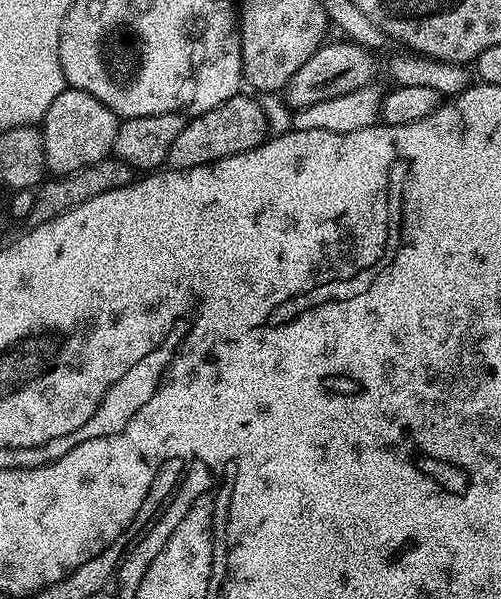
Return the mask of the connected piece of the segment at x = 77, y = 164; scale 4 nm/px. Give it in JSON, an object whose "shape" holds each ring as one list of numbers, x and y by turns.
{"shape":[[66,86,59,98,51,102,51,107,47,109,47,114,39,125,46,169,54,177,60,178,90,168,95,162,106,159,113,151,118,123,119,117,107,110,107,106,99,102,99,98,78,88]]}

